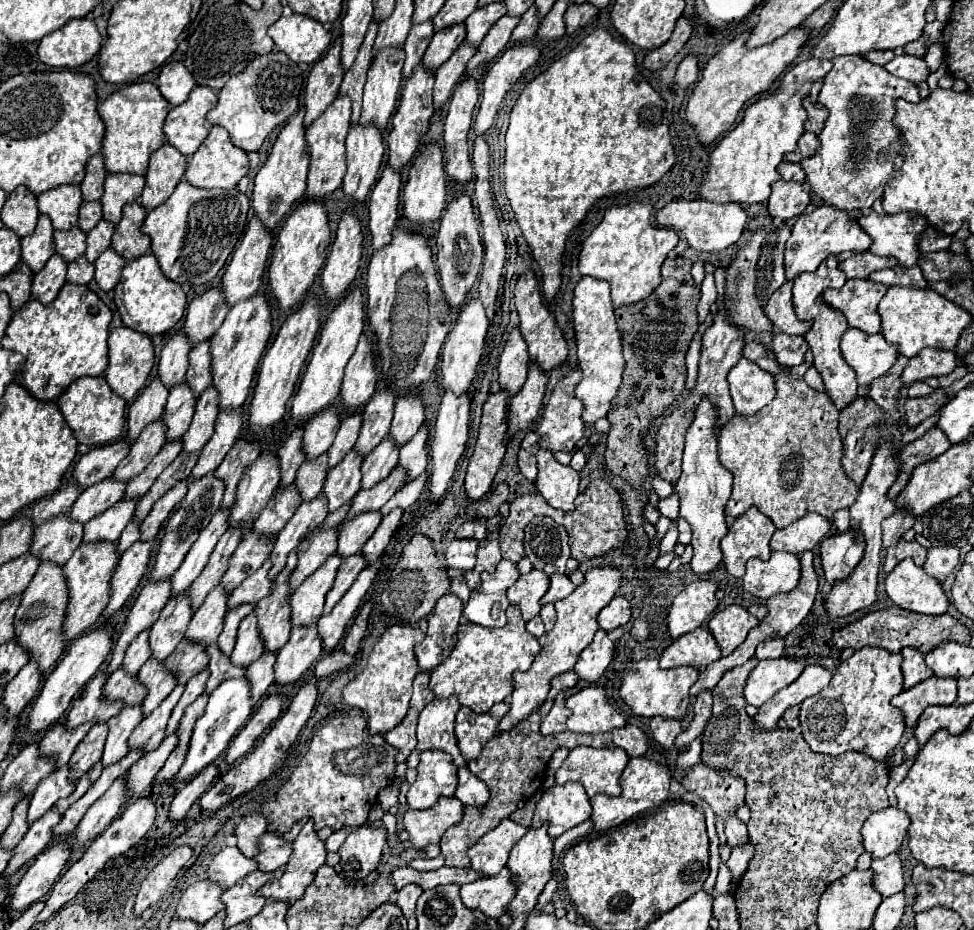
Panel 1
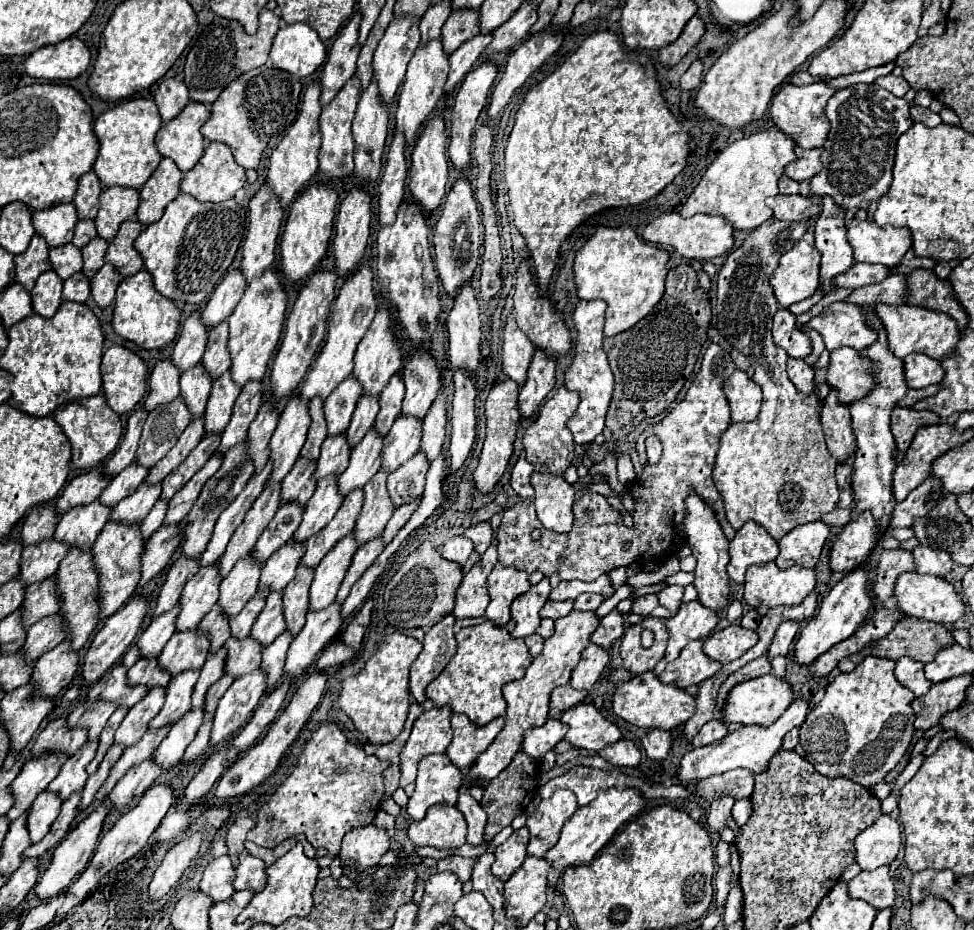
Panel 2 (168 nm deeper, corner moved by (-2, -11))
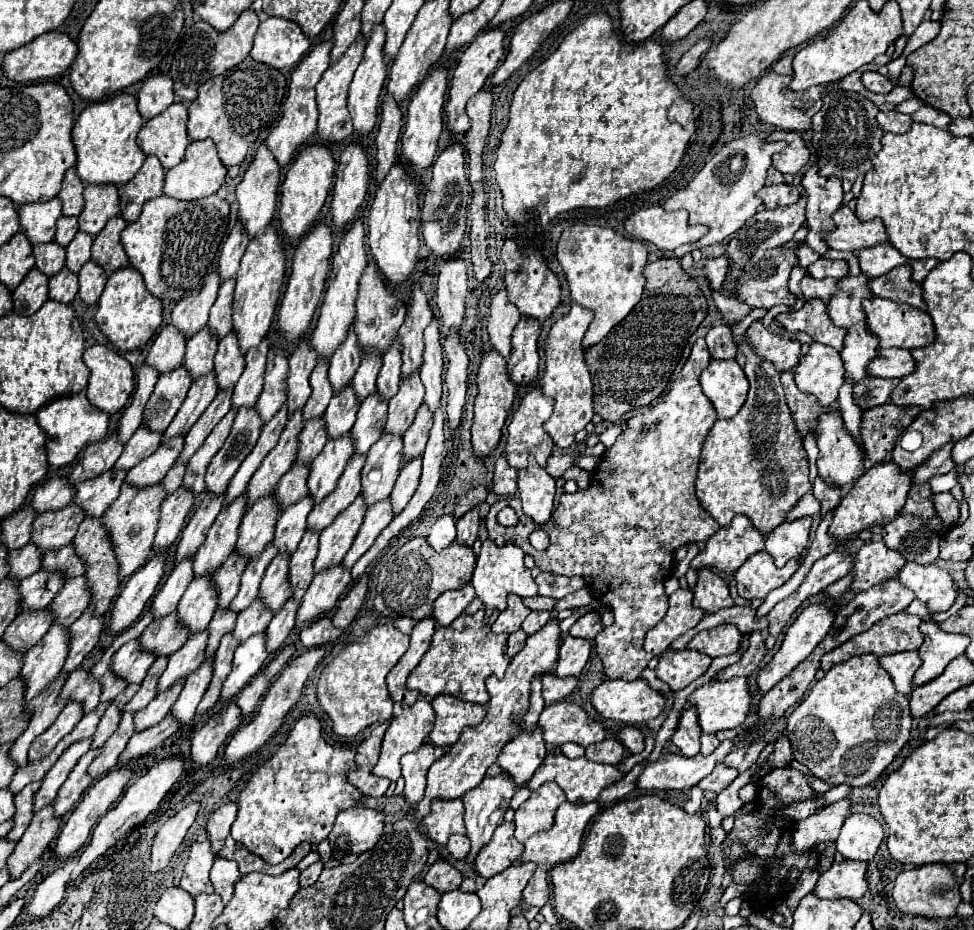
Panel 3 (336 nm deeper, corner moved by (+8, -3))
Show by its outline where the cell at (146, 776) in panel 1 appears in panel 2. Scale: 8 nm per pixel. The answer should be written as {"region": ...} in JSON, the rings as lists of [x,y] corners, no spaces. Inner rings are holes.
{"region":[[[197,708],[187,712],[177,724],[171,726],[161,746],[157,746],[157,750],[153,752],[153,760],[161,766],[161,770],[171,770],[181,760],[185,748],[191,744],[197,728],[201,726],[201,718],[203,708]]]}

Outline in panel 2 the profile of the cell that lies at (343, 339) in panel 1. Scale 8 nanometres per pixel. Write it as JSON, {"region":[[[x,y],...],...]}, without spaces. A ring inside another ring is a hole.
{"region":[[[365,264],[353,276],[349,276],[339,290],[339,296],[333,304],[333,310],[327,322],[327,340],[319,352],[319,358],[311,366],[311,372],[307,374],[301,386],[301,392],[299,392],[301,400],[311,400],[315,396],[321,400],[327,400],[329,394],[339,386],[339,382],[349,378],[353,370],[353,356],[355,356],[357,344],[365,336],[375,312],[377,312],[377,298],[373,292],[373,272],[371,272],[371,266]]]}

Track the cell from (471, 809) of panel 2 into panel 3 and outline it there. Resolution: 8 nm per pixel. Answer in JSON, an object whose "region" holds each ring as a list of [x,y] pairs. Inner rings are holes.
{"region":[[[453,834],[445,846],[449,850],[449,854],[457,860],[465,860],[465,856],[469,854],[469,838],[467,836],[459,836],[459,834]]]}

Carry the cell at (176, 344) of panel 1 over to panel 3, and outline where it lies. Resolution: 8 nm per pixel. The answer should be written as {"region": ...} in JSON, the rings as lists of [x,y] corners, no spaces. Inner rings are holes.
{"region":[[[211,270],[204,278],[204,283],[199,292],[193,292],[191,296],[177,302],[171,314],[173,326],[177,326],[187,338],[191,338],[195,332],[199,332],[209,318],[209,310],[217,298],[221,278],[217,270]]]}

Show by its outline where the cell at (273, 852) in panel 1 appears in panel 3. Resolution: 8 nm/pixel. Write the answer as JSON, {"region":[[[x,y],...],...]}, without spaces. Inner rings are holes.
{"region":[[[215,858],[213,868],[211,868],[211,884],[215,894],[219,894],[223,898],[223,904],[227,904],[233,896],[233,884],[239,878],[239,870],[235,866],[233,860],[225,860],[225,858]]]}

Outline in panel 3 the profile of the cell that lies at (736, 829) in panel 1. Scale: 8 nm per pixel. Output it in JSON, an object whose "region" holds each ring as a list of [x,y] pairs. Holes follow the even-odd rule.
{"region":[[[721,764],[715,766],[715,770],[711,772],[711,776],[707,776],[705,780],[699,782],[699,788],[701,790],[725,790],[735,778],[739,776],[737,770],[731,770],[731,768],[723,768]]]}

